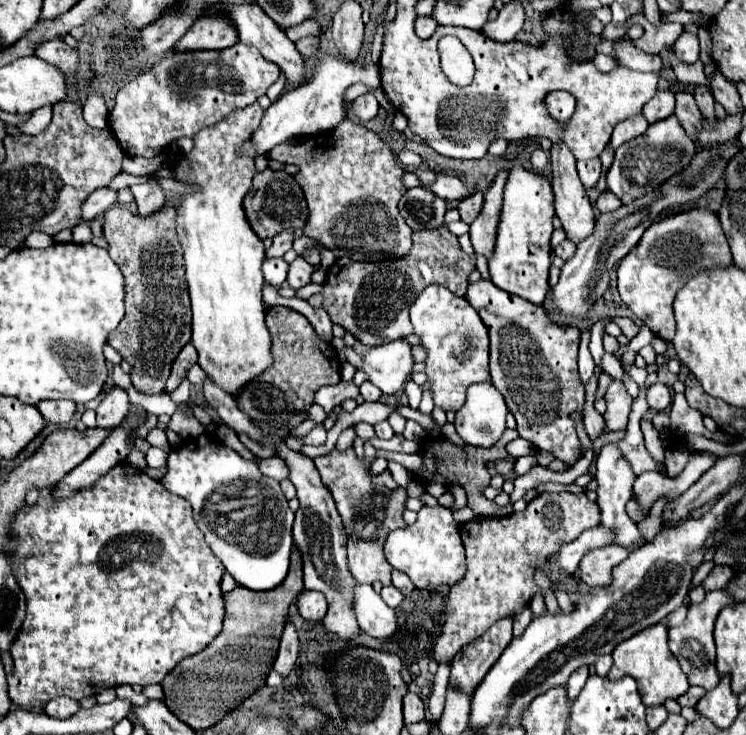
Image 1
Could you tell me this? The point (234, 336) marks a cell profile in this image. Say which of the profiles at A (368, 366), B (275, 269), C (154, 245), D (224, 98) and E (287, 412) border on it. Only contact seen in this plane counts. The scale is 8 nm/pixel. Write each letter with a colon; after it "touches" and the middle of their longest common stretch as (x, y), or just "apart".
A: apart
B: touches (262, 271)
C: touches (184, 271)
D: touches (224, 117)
E: touches (269, 349)

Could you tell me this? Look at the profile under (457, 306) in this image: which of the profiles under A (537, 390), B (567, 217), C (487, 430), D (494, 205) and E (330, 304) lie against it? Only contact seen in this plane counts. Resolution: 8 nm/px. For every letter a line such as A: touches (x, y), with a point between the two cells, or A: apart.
A: touches (487, 332)
B: apart
C: touches (466, 392)
D: apart
E: touches (420, 294)

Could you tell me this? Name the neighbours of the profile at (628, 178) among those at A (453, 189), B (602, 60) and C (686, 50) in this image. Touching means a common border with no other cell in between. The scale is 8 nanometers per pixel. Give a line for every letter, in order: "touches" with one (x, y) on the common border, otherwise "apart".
A: apart
B: apart
C: apart

